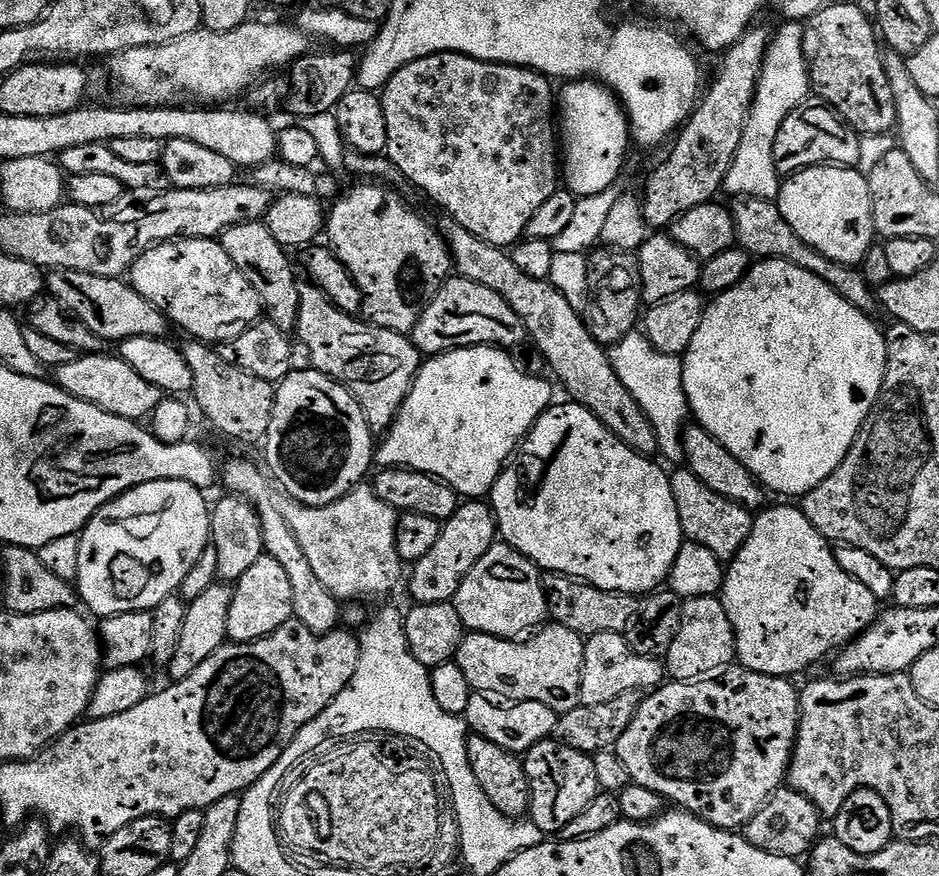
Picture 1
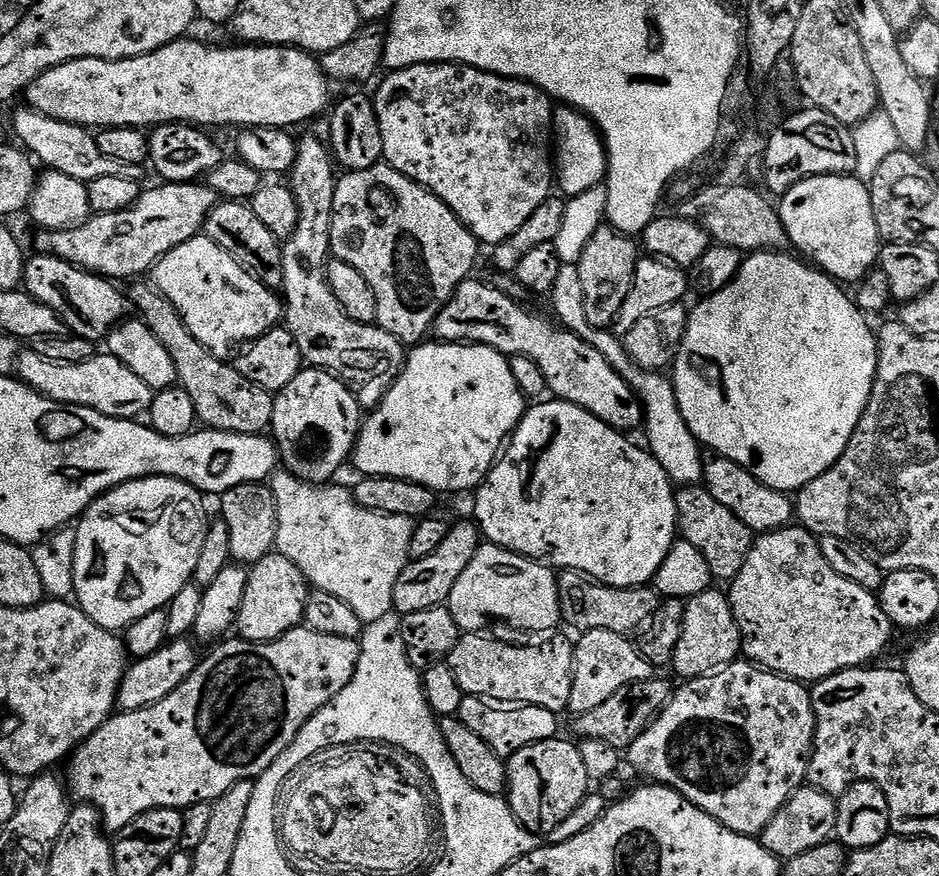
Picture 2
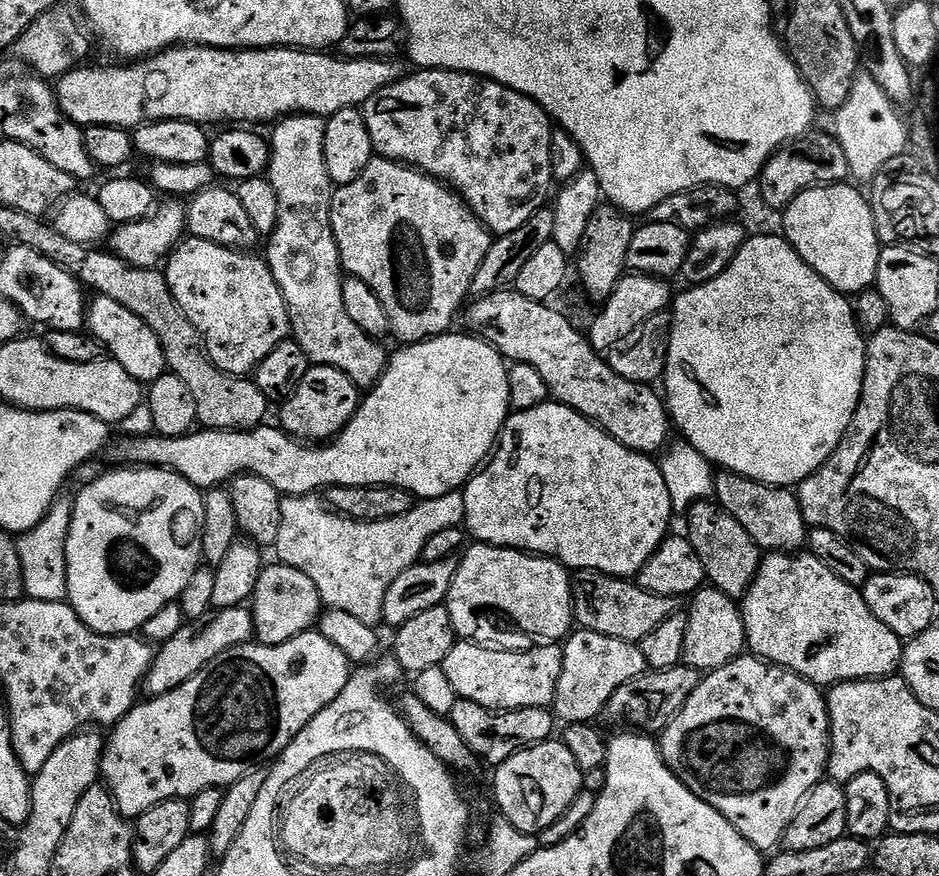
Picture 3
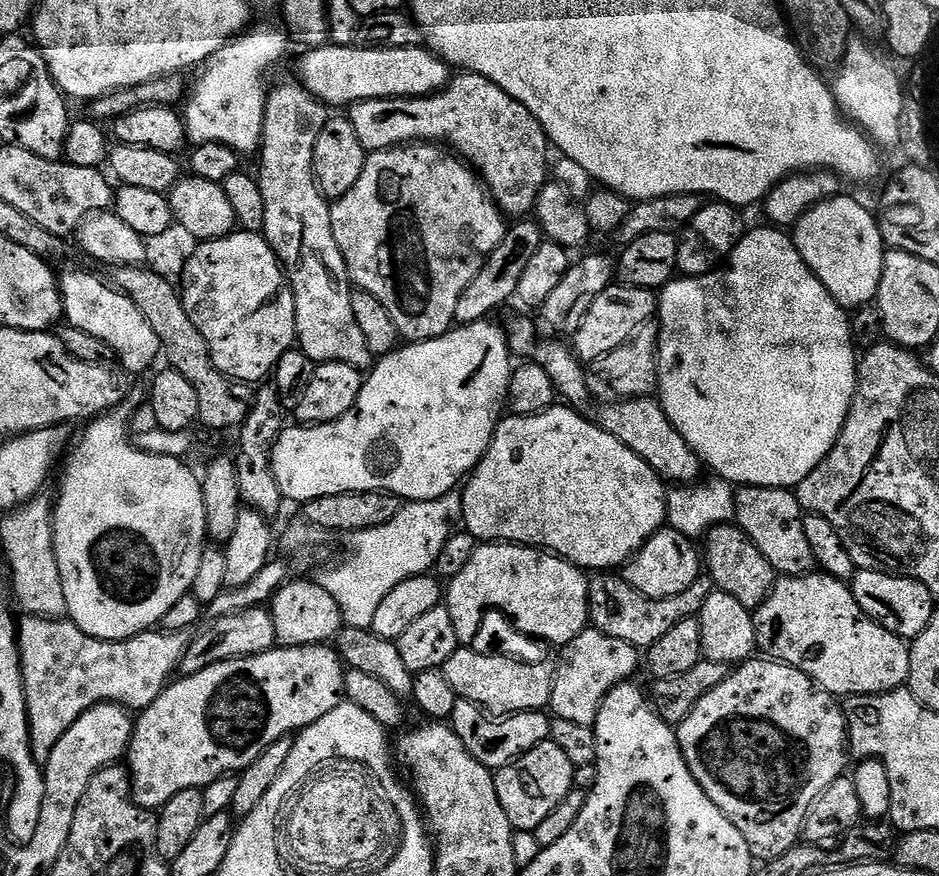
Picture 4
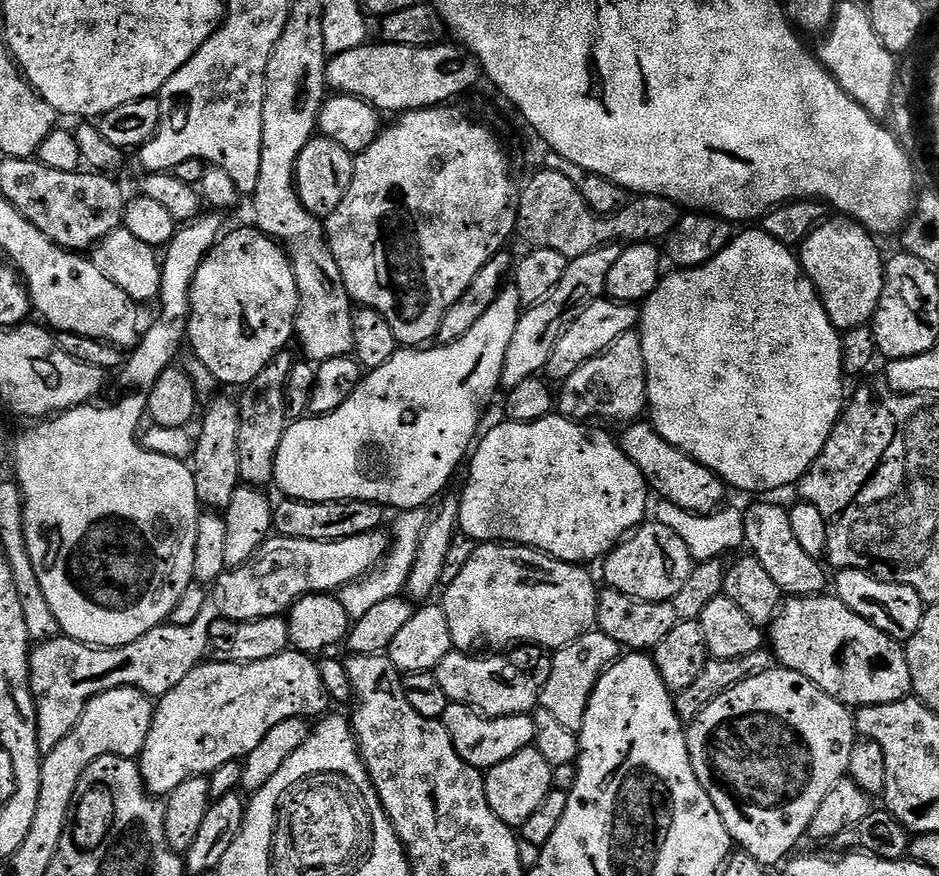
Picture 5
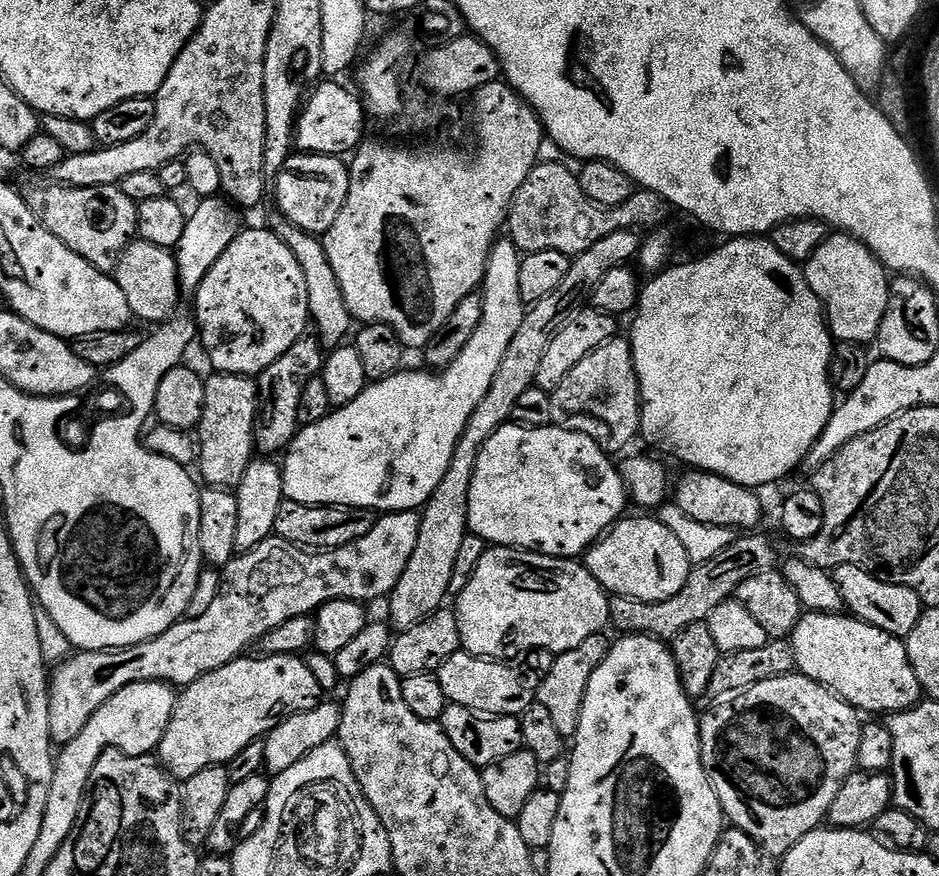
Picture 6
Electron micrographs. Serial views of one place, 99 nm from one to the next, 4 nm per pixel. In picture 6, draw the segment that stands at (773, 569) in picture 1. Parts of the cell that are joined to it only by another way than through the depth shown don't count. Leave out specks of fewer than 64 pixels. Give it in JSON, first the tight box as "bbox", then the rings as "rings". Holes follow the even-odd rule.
{"bbox":[790,611,922,713],"rings":[[[805,611],[790,643],[799,675],[829,688],[861,713],[905,712],[921,703],[922,689],[910,666],[907,643],[886,634],[886,630],[878,630],[851,614]]]}

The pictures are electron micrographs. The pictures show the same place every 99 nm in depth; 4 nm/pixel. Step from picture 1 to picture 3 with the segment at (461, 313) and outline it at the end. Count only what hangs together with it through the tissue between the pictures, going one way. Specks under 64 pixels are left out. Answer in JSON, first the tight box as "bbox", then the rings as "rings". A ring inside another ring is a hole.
{"bbox":[462,290,670,454],"rings":[[[501,290],[473,299],[463,309],[462,321],[464,320],[465,326],[468,327],[465,329],[469,333],[481,337],[493,348],[497,348],[505,361],[534,366],[534,370],[538,370],[538,374],[542,374],[542,379],[546,381],[549,397],[555,403],[573,408],[630,450],[645,454],[663,452],[670,440],[670,417],[663,395],[653,385],[635,384],[622,378],[613,368],[608,367],[601,353],[592,349],[592,343],[583,331],[579,332],[558,309],[548,307],[552,306],[542,300],[526,298],[515,290]]]}

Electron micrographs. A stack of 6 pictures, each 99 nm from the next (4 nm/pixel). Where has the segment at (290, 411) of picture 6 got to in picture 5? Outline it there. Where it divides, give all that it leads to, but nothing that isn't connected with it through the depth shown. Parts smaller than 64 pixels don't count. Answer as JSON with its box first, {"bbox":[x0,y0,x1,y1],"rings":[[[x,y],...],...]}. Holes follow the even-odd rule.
{"bbox":[238,351,294,489],"rings":[[[291,351],[279,352],[275,358],[258,374],[258,378],[243,389],[244,397],[239,397],[240,434],[238,436],[238,466],[240,479],[245,485],[267,489],[276,479],[276,459],[278,446],[286,434],[290,417],[288,415],[288,379],[294,363]]]}

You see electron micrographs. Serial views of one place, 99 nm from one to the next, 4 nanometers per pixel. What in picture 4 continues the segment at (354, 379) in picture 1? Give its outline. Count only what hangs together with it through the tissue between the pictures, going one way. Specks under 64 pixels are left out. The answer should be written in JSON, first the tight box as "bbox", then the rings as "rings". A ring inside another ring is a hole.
{"bbox":[258,82,374,370],"rings":[[[299,82],[280,84],[269,91],[264,111],[264,139],[258,152],[258,179],[262,190],[262,202],[266,206],[262,235],[279,258],[280,267],[288,277],[288,285],[292,287],[299,351],[306,353],[317,364],[342,362],[361,370],[368,370],[374,363],[374,357],[366,346],[366,338],[362,338],[362,330],[358,330],[358,322],[354,318],[354,285],[348,278],[348,267],[342,258],[342,250],[338,250],[338,242],[334,242],[330,201],[321,192],[320,185],[316,182],[316,172],[312,169],[314,142],[318,134],[322,134],[322,126],[326,126],[329,119],[329,109],[311,96]]]}

